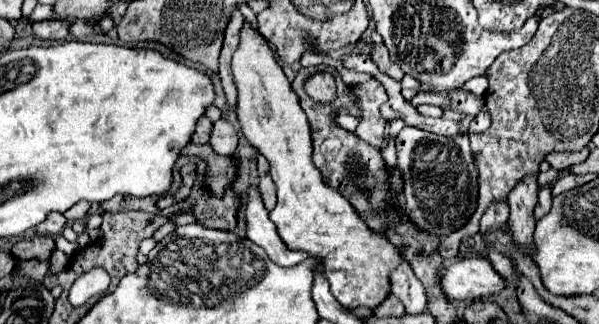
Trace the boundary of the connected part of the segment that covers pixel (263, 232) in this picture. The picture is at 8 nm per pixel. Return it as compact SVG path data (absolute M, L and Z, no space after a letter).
M257 187L249 189L249 203L247 203L247 239L257 243L265 249L269 259L281 267L297 265L305 261L309 255L301 251L291 251L283 245L283 241L277 237L275 225L269 221L269 213L263 207L261 193Z

